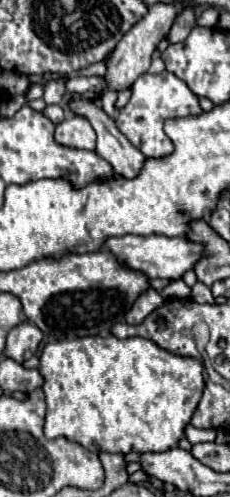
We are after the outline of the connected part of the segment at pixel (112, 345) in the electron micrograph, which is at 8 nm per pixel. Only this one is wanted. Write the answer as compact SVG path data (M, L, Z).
M83 337L47 343L39 371L45 377L45 437L67 437L89 451L149 453L177 447L203 393L203 363L169 353L149 339Z

